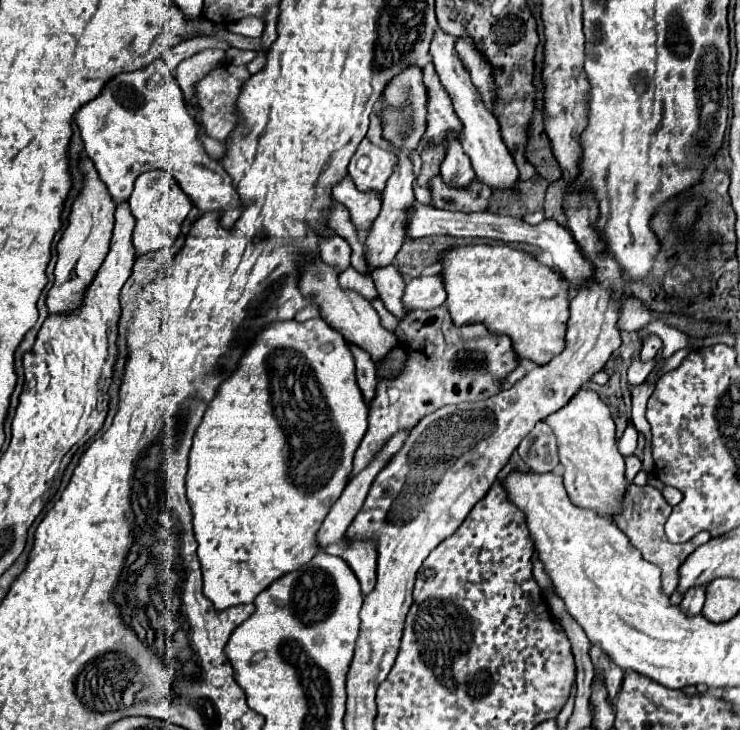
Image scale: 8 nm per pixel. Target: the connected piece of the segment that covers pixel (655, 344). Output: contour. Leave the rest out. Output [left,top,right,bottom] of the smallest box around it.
[640,336,662,360]

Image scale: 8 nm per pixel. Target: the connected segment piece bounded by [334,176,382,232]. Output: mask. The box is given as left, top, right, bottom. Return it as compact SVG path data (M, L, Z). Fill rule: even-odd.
M348 176L342 180L340 186L334 188L334 196L340 204L344 204L350 210L352 222L360 232L366 232L380 212L382 194L356 190L356 186Z

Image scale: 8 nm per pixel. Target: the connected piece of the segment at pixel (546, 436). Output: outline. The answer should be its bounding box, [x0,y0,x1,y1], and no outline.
[518,420,560,474]

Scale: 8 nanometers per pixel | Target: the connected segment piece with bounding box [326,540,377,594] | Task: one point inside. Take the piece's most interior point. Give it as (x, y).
(362, 556)

